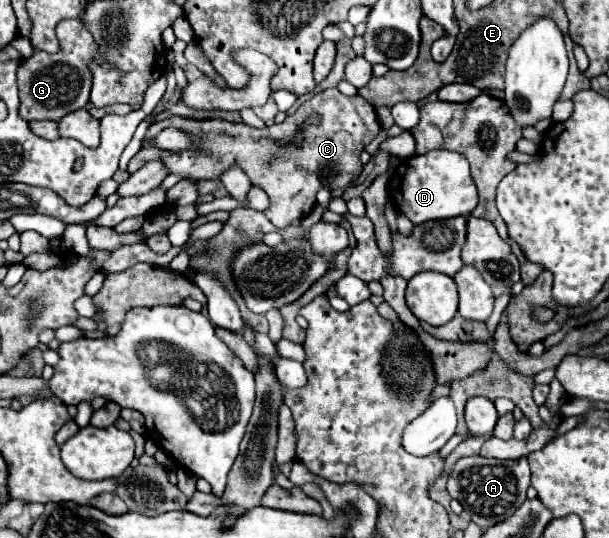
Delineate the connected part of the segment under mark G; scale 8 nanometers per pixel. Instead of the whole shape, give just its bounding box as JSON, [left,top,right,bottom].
[18,20,96,122]

